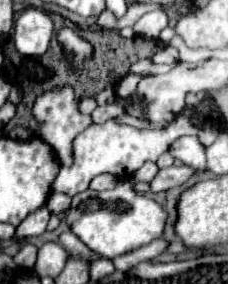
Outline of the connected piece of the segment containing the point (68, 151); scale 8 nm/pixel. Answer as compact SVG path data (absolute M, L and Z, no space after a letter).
M50 89L50 91L44 91L42 95L36 97L34 107L32 107L32 115L34 115L36 123L38 123L34 133L50 149L54 149L56 159L58 159L58 163L62 167L64 165L72 165L72 161L68 161L68 155L72 155L72 141L74 141L74 137L80 131L84 131L92 123L92 117L80 113L78 107L80 107L80 101L76 99L76 95L72 95L72 89Z

